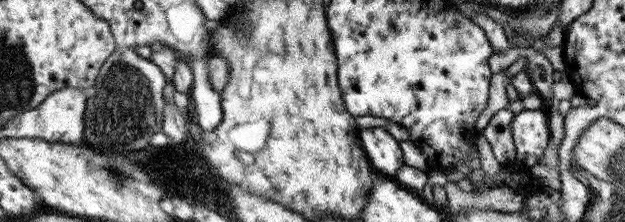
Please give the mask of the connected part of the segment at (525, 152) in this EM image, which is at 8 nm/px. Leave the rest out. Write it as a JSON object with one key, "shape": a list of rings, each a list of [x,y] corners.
{"shape":[[[523,110],[514,117],[513,138],[516,140],[516,160],[533,167],[544,156],[550,140],[548,116],[538,110]]]}

